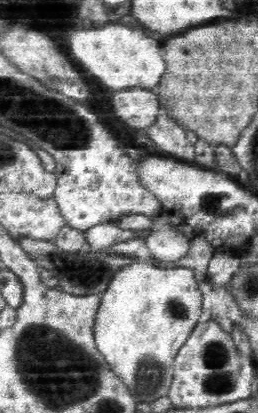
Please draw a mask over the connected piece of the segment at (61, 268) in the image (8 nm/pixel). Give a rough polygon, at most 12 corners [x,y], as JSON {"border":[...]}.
{"border":[[19,237],[37,263],[75,296],[106,291],[121,267],[162,265],[106,250],[64,252],[54,241]]}

